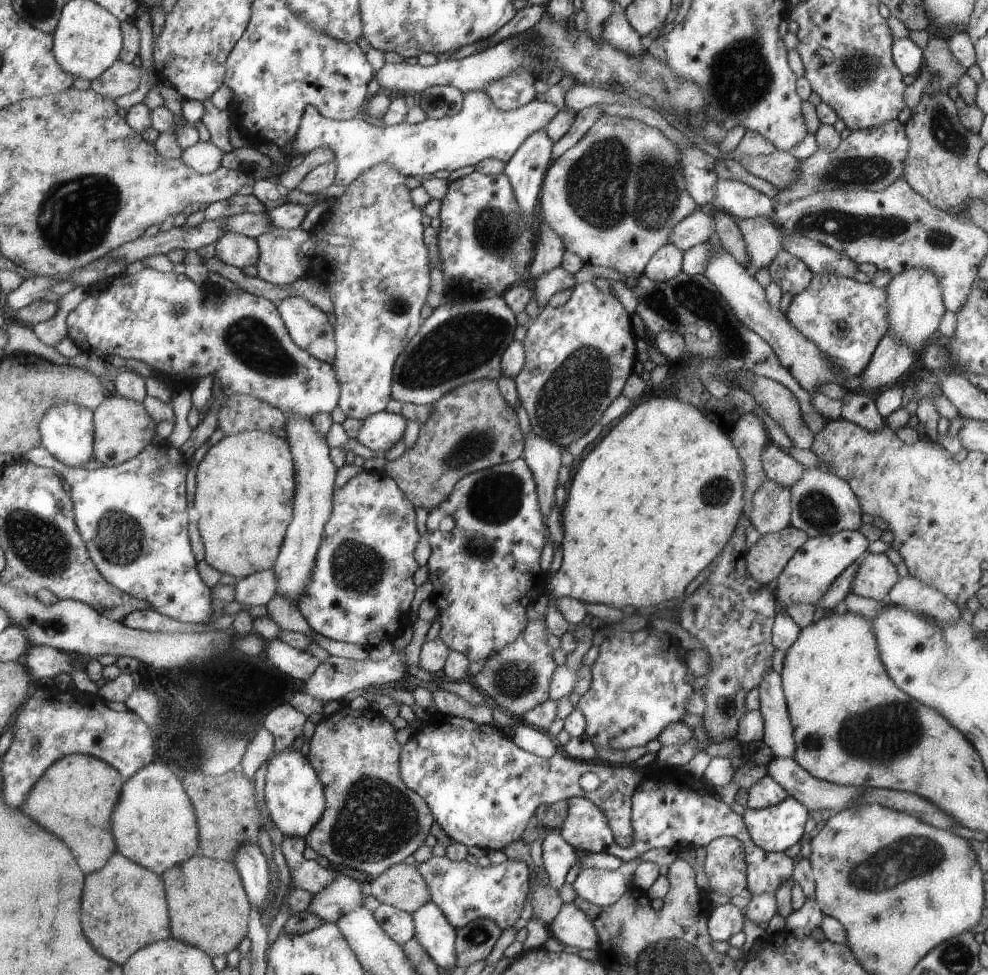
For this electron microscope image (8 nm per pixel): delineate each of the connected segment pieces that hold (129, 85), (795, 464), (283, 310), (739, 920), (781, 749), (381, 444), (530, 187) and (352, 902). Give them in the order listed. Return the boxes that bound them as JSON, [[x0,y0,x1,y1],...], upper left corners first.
[[90,58,141,98],[761,441,805,488],[278,297,338,366],[708,903,744,940],[757,671,797,758],[356,410,408,454],[503,126,554,220],[309,874,369,923]]

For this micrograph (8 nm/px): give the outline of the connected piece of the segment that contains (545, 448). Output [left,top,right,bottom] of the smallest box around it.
[522,429,561,514]

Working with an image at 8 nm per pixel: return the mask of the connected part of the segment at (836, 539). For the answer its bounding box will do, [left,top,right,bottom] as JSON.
[776,530,870,609]

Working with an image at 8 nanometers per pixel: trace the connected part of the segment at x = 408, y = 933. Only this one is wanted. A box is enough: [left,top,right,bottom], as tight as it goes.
[373,903,415,945]

